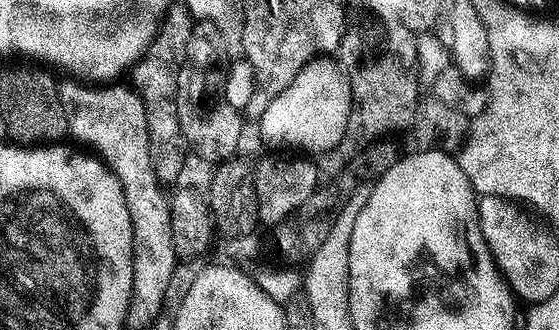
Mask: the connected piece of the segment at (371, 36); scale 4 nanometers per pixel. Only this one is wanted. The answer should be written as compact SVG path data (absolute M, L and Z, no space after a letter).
M380 17L374 23L365 23L362 27L350 26L341 39L339 48L339 62L349 77L349 85L353 94L353 108L347 121L347 129L339 141L330 151L324 152L319 159L319 171L322 176L340 176L341 171L361 151L370 147L378 139L384 139L389 131L401 131L405 126L414 122L417 113L419 94L419 80L417 77L417 35L404 27L399 21L388 17Z

